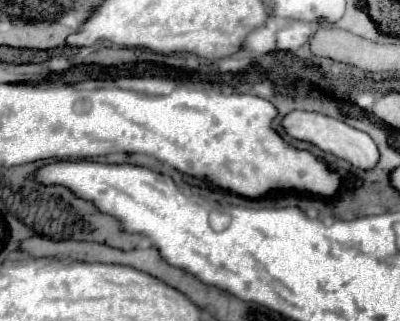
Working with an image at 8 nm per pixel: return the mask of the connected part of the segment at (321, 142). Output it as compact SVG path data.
M291 111L283 117L281 127L289 137L299 139L299 141L307 141L307 143L319 147L323 153L331 153L331 155L351 163L357 169L371 171L379 161L379 149L367 133L363 133L355 127L349 127L347 123L333 119L329 115L321 115L321 113L313 113L313 111Z

